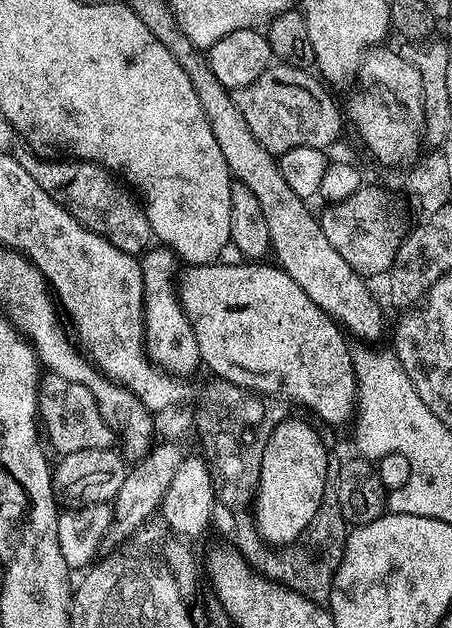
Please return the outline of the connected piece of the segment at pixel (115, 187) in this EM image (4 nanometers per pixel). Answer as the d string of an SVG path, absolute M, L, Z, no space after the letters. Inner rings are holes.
M26 151L18 153L17 159L21 166L25 166L29 174L33 174L41 190L48 192L61 207L72 212L89 230L101 234L106 240L113 242L117 250L127 252L130 256L138 257L152 247L153 237L146 211L141 207L140 201L118 179L115 181L111 177L114 175L108 169L102 168L99 164L90 164L88 160L40 158L34 151Z

